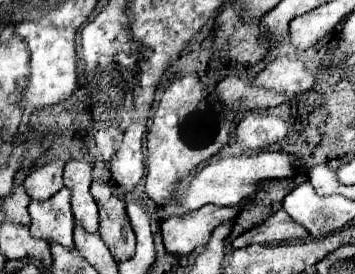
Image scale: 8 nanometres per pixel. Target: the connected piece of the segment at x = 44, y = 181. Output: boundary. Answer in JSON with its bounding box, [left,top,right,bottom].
[25,160,63,200]

